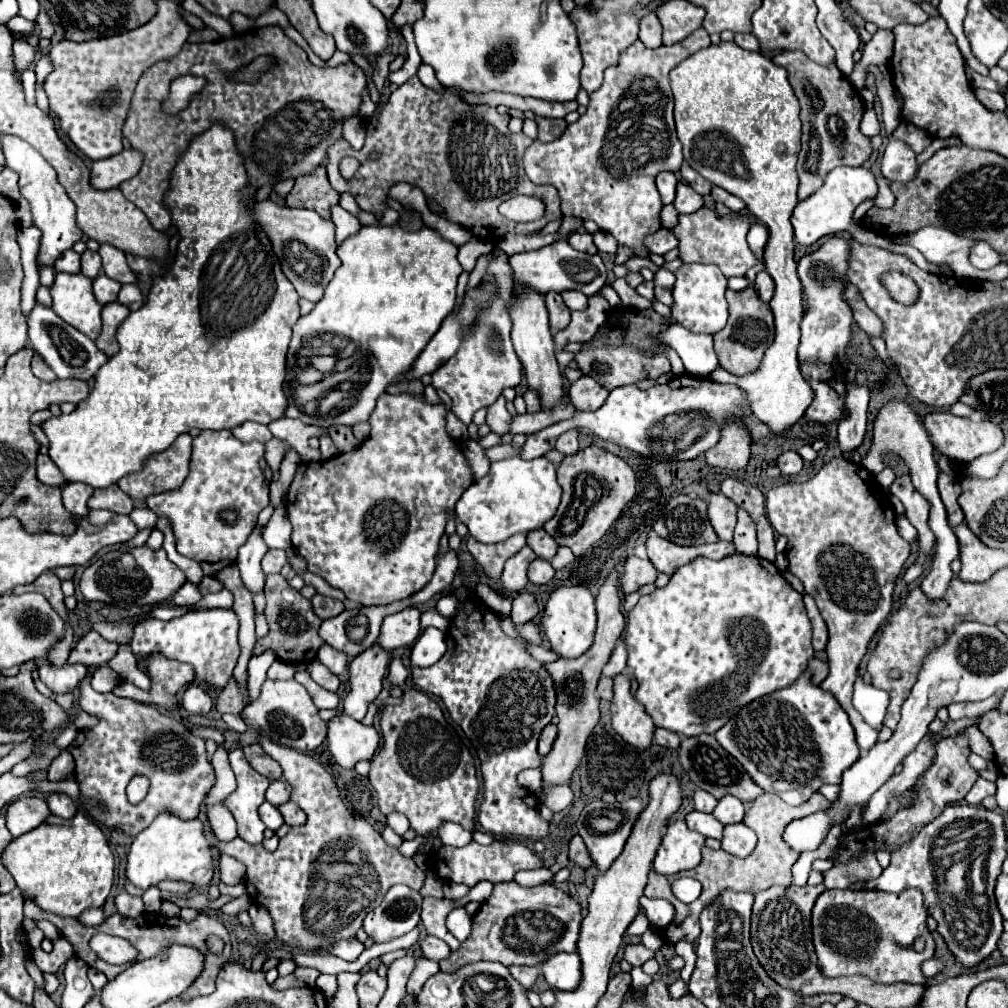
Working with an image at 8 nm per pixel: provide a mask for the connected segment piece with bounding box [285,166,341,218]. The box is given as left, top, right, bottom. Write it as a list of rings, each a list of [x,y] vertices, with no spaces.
[[[323,166],[317,168],[311,176],[301,176],[295,180],[293,190],[285,198],[289,208],[309,208],[315,210],[321,218],[331,216],[331,206],[339,204],[339,192],[335,192],[327,180],[327,172]]]

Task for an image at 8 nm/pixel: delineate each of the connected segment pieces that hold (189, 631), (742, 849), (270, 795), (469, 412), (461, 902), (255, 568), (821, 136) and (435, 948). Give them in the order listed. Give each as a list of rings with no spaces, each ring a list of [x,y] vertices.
[[[213,608],[213,610],[189,610],[183,616],[177,616],[169,622],[147,618],[133,628],[131,640],[127,646],[137,656],[137,668],[147,674],[147,658],[151,654],[161,654],[169,660],[191,664],[195,670],[193,682],[185,688],[181,698],[181,708],[189,714],[207,714],[213,708],[213,694],[221,692],[229,680],[231,672],[239,658],[239,644],[237,644],[237,630],[239,620],[233,610]]]
[[[743,822],[739,824],[731,824],[731,826],[725,826],[725,832],[723,832],[723,840],[721,840],[721,848],[725,852],[731,852],[735,856],[749,856],[749,852],[753,852],[755,848],[755,832],[745,826]]]
[[[275,780],[271,782],[271,786],[267,788],[267,802],[271,802],[273,806],[279,806],[283,802],[289,802],[289,796],[291,796],[291,786],[285,782],[285,780]]]
[[[493,250],[493,254],[497,258],[491,262],[485,278],[489,276],[495,278],[499,298],[491,304],[487,312],[479,314],[477,324],[471,328],[471,334],[463,340],[459,352],[431,374],[433,386],[445,390],[451,396],[453,400],[451,408],[463,424],[469,424],[473,414],[479,408],[491,406],[501,396],[503,388],[507,386],[513,388],[521,382],[521,364],[519,364],[519,358],[515,356],[515,350],[509,338],[511,318],[505,310],[507,300],[509,300],[507,292],[511,292],[511,268],[507,264],[507,254],[503,250]]]
[[[489,881],[479,882],[471,888],[470,892],[466,896],[460,899],[455,899],[453,902],[455,902],[457,908],[465,907],[469,902],[473,901],[483,903],[491,896],[493,887],[494,884]]]
[[[253,530],[247,544],[239,548],[239,556],[235,562],[237,568],[241,570],[241,580],[245,588],[253,596],[263,592],[263,586],[265,586],[265,574],[261,570],[261,558],[265,552],[267,552],[267,546],[261,540],[261,530]]]
[[[779,52],[773,58],[773,62],[781,68],[787,68],[789,84],[791,84],[791,88],[801,104],[803,136],[801,136],[801,152],[799,152],[797,172],[799,172],[799,200],[805,200],[823,184],[825,174],[831,168],[835,168],[835,166],[861,166],[871,156],[869,138],[859,132],[859,122],[861,122],[865,108],[863,108],[863,102],[861,102],[859,94],[855,92],[855,88],[851,88],[847,84],[847,80],[843,80],[843,74],[835,66],[823,68],[823,66],[807,60],[807,56],[803,56],[803,52]]]
[[[427,936],[423,942],[421,942],[421,952],[425,958],[431,958],[435,962],[441,962],[445,958],[449,958],[451,954],[451,948],[447,942],[435,938],[435,936]]]

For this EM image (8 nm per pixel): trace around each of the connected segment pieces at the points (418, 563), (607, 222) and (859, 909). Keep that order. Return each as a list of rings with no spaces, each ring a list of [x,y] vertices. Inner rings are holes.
[[[401,392],[401,394],[381,394],[377,400],[377,406],[371,414],[371,436],[355,450],[339,454],[333,460],[327,462],[307,462],[301,464],[295,472],[295,478],[287,490],[287,516],[289,522],[293,524],[293,546],[295,550],[307,560],[307,568],[315,574],[319,574],[321,578],[325,578],[333,588],[339,588],[345,592],[345,596],[353,602],[359,602],[363,606],[371,606],[371,604],[391,604],[403,598],[409,598],[411,594],[415,594],[417,590],[421,590],[433,576],[435,570],[435,554],[439,548],[439,540],[445,532],[447,526],[447,516],[449,512],[455,510],[457,500],[461,498],[461,494],[465,492],[465,488],[469,488],[469,484],[475,480],[473,478],[473,470],[461,450],[461,446],[449,436],[447,432],[447,420],[445,420],[445,406],[443,404],[429,404],[425,400],[425,396],[421,394],[409,394],[409,392]]]
[[[705,28],[695,30],[683,42],[677,42],[673,46],[659,46],[655,50],[645,48],[637,40],[621,52],[617,66],[605,70],[601,88],[589,94],[591,102],[587,106],[587,112],[575,124],[569,124],[559,140],[553,140],[549,144],[535,140],[523,156],[525,172],[535,184],[551,184],[557,188],[561,196],[561,212],[565,216],[593,220],[603,232],[611,234],[619,246],[627,246],[639,258],[649,256],[645,238],[661,228],[659,212],[663,208],[663,202],[655,188],[655,176],[663,170],[677,172],[683,162],[681,142],[677,140],[673,122],[673,94],[669,88],[669,72],[681,60],[695,54],[697,50],[707,48],[709,44],[711,42]]]
[[[917,888],[899,894],[877,890],[825,890],[813,906],[813,944],[819,968],[825,976],[867,976],[879,984],[909,982],[929,986],[929,978],[921,972],[921,964],[935,954],[935,940],[927,928],[927,908]],[[921,936],[927,946],[917,954],[911,944]]]

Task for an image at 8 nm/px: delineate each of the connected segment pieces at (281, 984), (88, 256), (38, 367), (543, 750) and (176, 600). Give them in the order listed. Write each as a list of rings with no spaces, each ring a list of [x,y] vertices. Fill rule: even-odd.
[[[297,968],[291,976],[285,978],[277,978],[271,988],[273,990],[287,990],[287,988],[299,988],[299,986],[307,986],[307,988],[315,988],[315,978],[319,976],[317,970],[313,968]]]
[[[85,250],[81,254],[81,272],[89,278],[95,278],[101,272],[101,258],[97,256],[97,252]]]
[[[33,356],[33,366],[31,368],[33,368],[33,374],[41,380],[55,380],[57,378],[55,372],[51,372],[51,368],[39,356]]]
[[[547,724],[547,726],[543,728],[541,736],[539,736],[539,754],[541,754],[541,756],[545,756],[545,754],[549,752],[555,736],[557,736],[557,726],[555,726],[555,724]]]
[[[185,582],[173,596],[173,604],[177,606],[195,606],[201,600],[201,592],[199,592],[199,584],[193,582]]]

